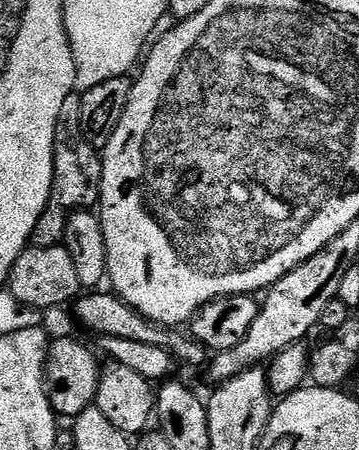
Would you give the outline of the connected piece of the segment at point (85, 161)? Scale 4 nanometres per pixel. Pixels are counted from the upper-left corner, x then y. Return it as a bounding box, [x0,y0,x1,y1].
[31,92,102,248]

